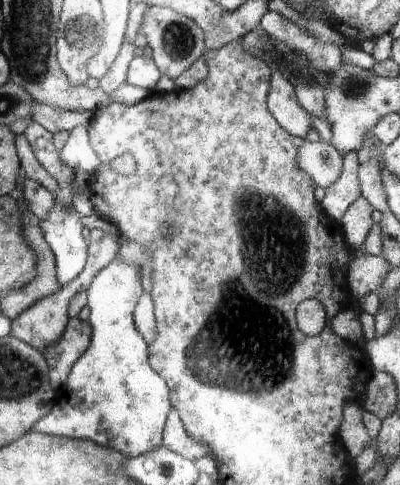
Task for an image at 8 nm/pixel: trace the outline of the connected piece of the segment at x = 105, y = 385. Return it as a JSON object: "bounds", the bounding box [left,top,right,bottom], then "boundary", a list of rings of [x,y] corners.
{"bounds":[32,258,172,459],"boundary":[[[115,258],[91,281],[86,290],[90,308],[88,321],[91,326],[91,344],[71,368],[69,378],[57,396],[56,405],[33,426],[32,432],[93,440],[101,446],[121,452],[127,459],[147,454],[163,444],[164,426],[172,406],[167,383],[151,368],[148,344],[134,323],[133,311],[144,291],[138,271],[138,266]]]}

